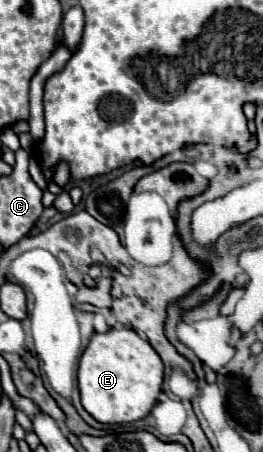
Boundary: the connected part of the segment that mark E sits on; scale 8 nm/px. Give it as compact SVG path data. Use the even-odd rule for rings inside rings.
M126 326L92 334L78 366L78 390L84 410L102 424L136 422L150 414L162 392L164 366L148 340Z

